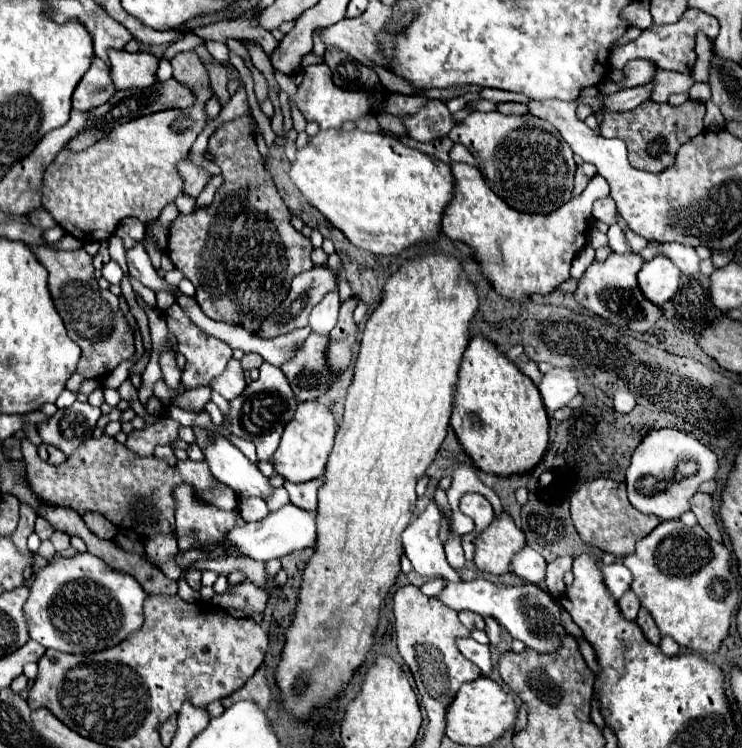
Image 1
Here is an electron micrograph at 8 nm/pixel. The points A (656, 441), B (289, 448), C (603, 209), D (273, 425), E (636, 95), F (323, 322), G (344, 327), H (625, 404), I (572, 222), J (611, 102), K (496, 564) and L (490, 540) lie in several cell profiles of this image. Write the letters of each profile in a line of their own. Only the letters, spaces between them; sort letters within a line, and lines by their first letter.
A
B
C
D
E J
F
G
H
I
K L

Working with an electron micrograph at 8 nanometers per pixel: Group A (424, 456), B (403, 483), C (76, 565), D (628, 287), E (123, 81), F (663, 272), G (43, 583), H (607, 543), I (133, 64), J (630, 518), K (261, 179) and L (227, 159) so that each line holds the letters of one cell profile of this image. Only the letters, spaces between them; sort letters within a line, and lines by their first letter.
A B
C G
D
E I
F
H J
K L

